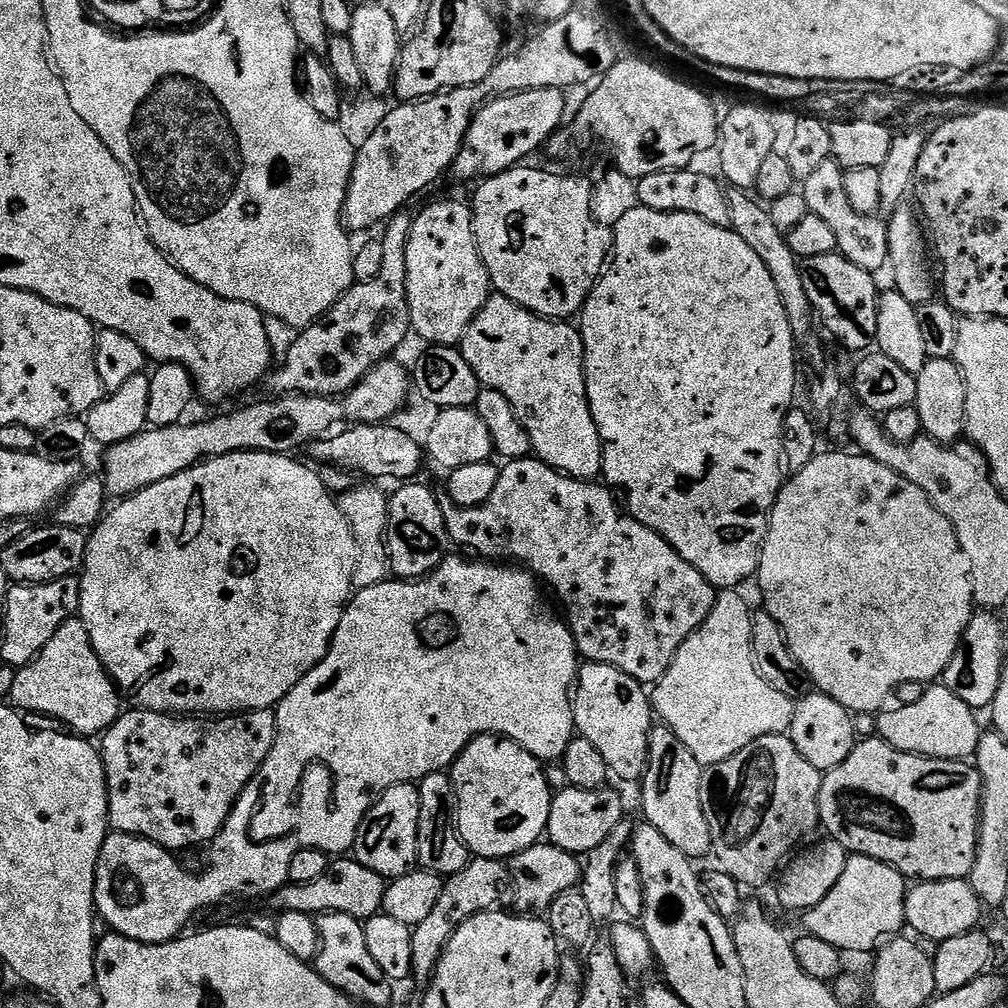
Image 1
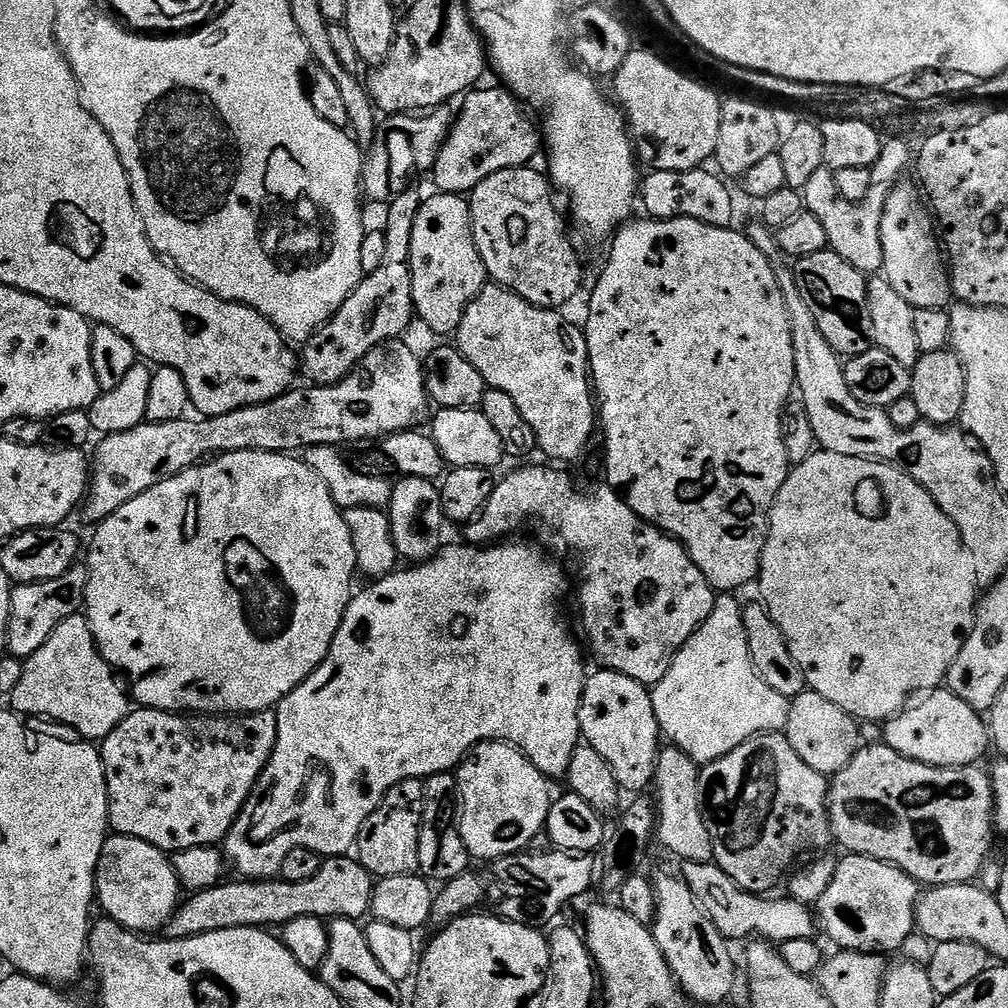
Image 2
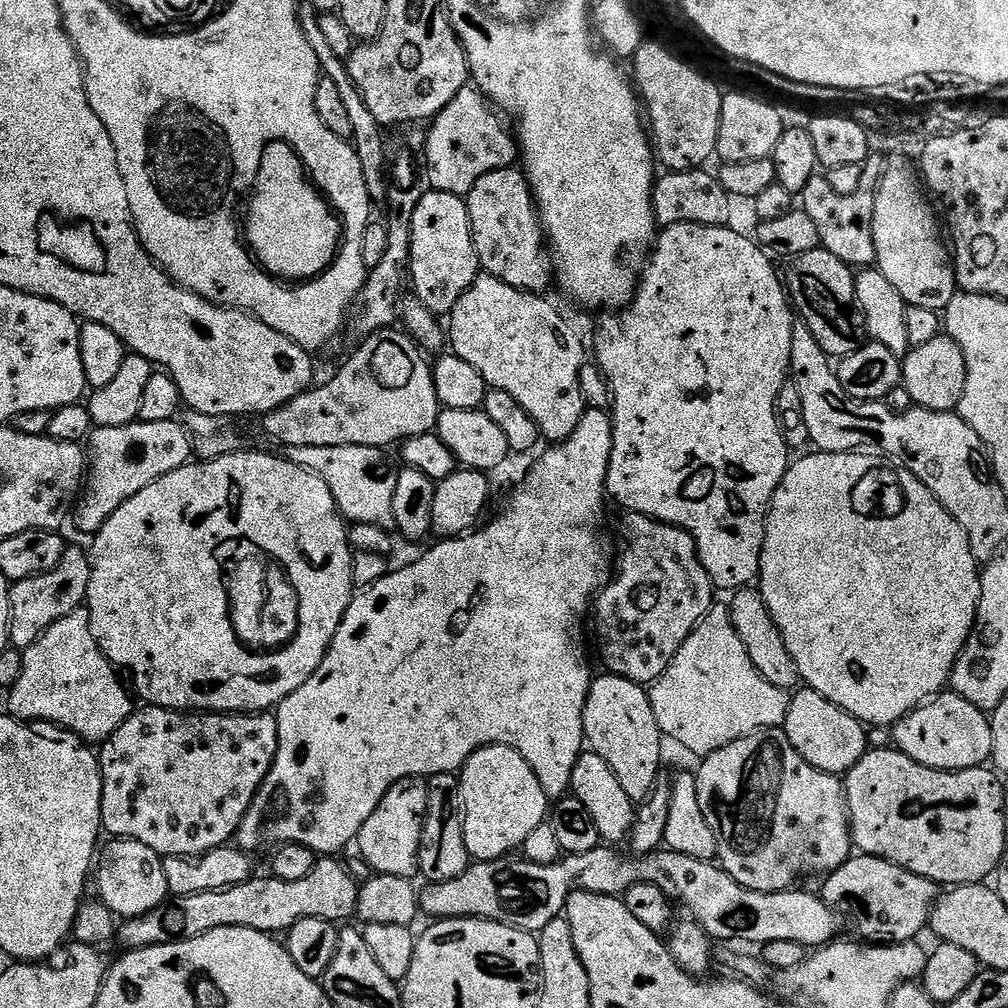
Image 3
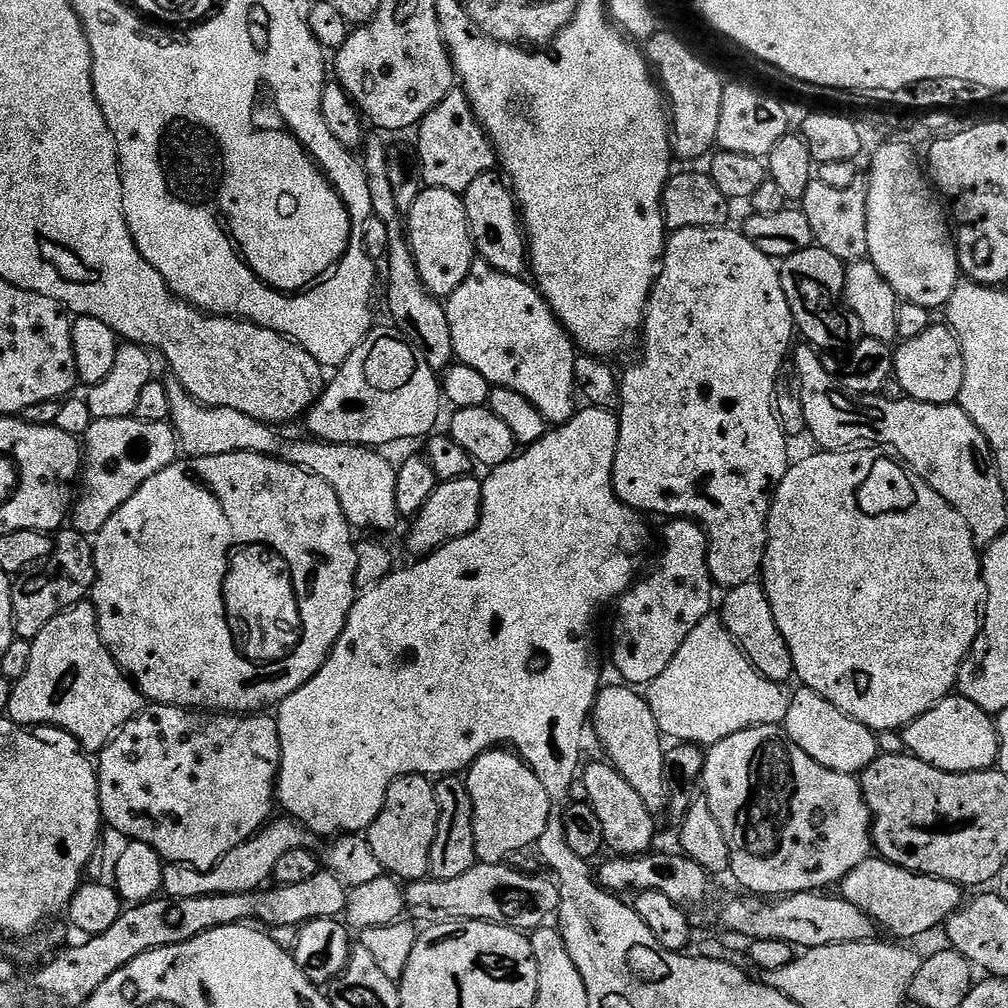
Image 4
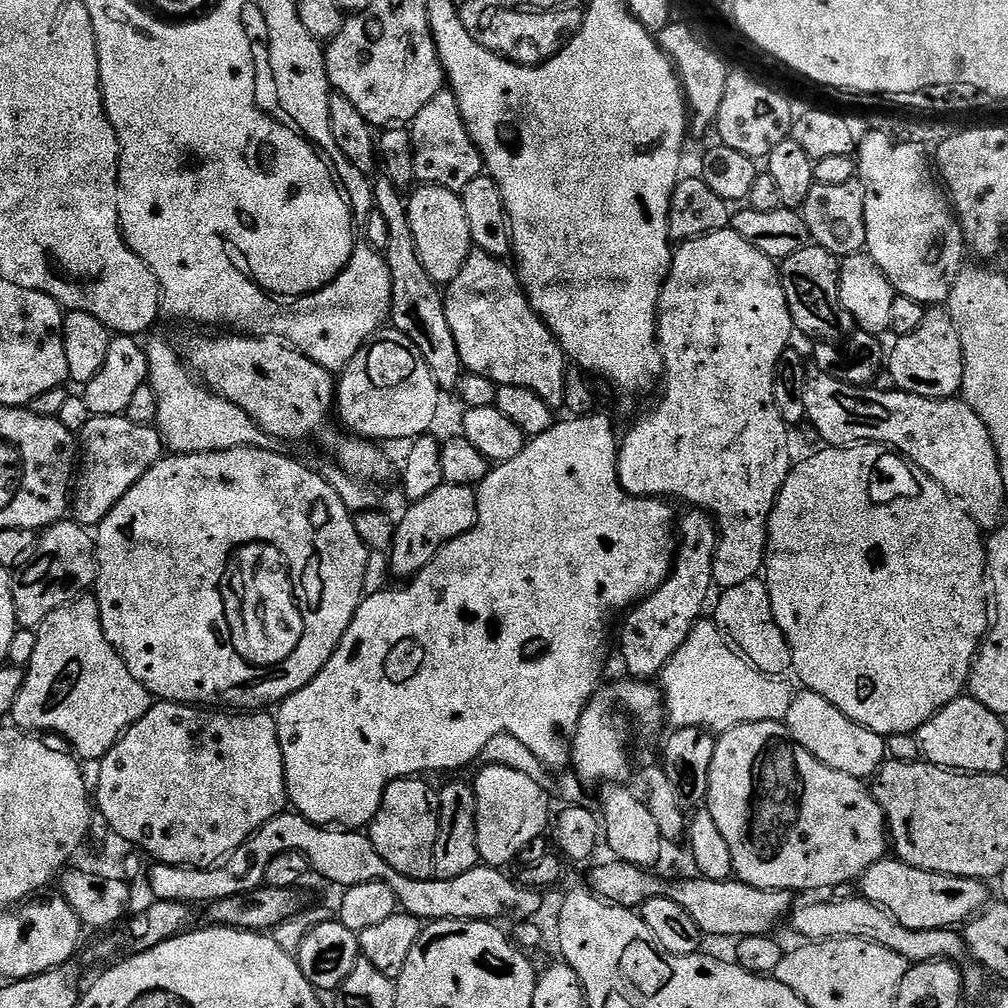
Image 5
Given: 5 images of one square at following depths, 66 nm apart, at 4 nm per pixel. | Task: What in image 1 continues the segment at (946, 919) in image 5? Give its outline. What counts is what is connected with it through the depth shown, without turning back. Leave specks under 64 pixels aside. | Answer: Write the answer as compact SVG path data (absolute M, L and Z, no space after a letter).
M852 854L846 870L842 870L842 878L838 878L838 886L834 886L818 906L803 913L802 920L808 927L805 928L807 935L830 942L830 946L839 948L841 953L871 953L881 942L895 937L900 927L905 927L905 895L906 877L899 870L869 856Z

